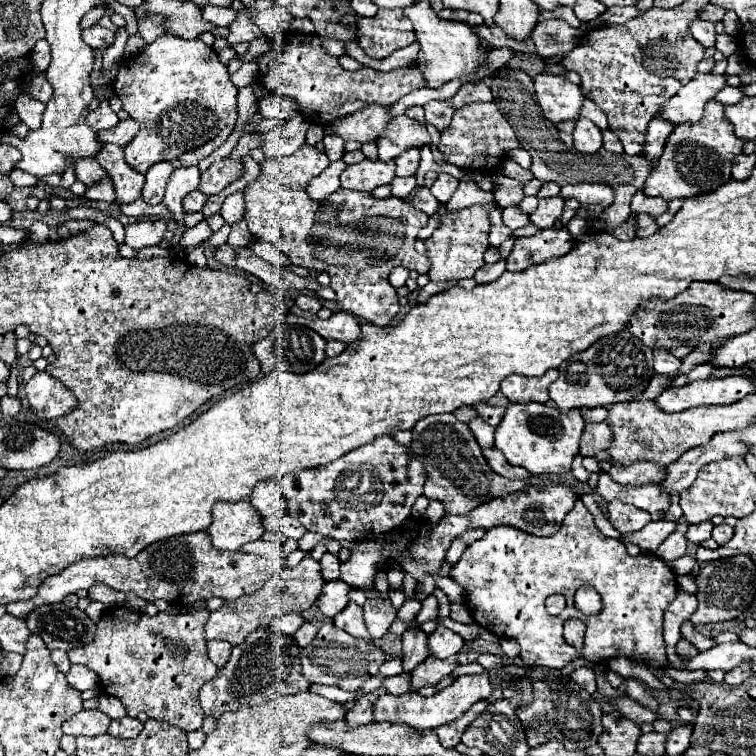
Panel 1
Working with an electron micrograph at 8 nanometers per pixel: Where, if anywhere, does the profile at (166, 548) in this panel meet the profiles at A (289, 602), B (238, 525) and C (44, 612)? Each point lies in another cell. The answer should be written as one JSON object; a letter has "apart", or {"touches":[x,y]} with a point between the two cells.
{"A":{"touches":[248,594]},"B":{"touches":[218,548]},"C":{"touches":[41,605]}}

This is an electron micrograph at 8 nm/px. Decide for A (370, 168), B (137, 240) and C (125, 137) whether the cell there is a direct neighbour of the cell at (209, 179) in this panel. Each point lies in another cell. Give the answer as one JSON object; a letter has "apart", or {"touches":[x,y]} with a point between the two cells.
{"A":"apart","B":"apart","C":"apart"}

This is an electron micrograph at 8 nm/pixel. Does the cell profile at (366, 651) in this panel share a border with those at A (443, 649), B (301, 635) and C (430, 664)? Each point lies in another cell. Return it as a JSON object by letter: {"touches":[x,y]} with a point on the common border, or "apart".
{"A":"apart","B":{"touches":[313,639]},"C":"apart"}

